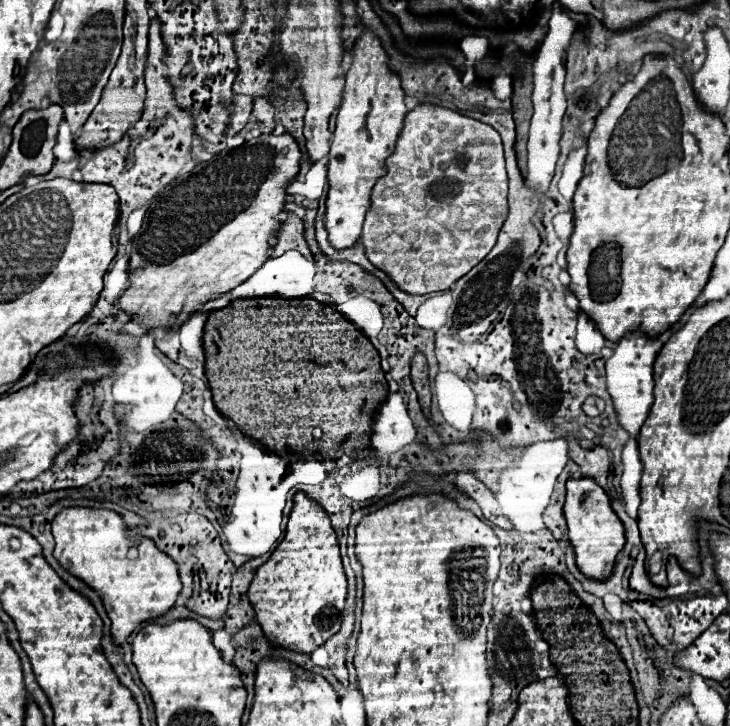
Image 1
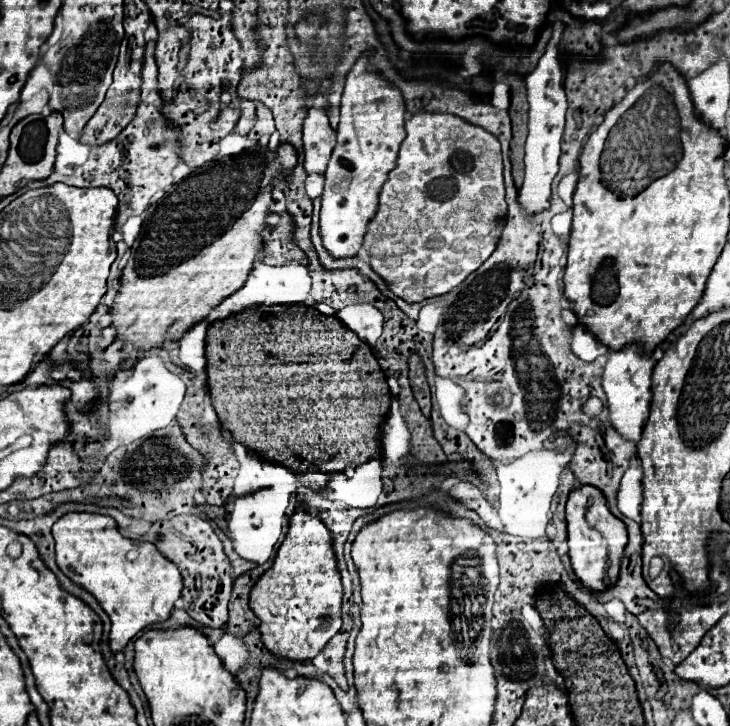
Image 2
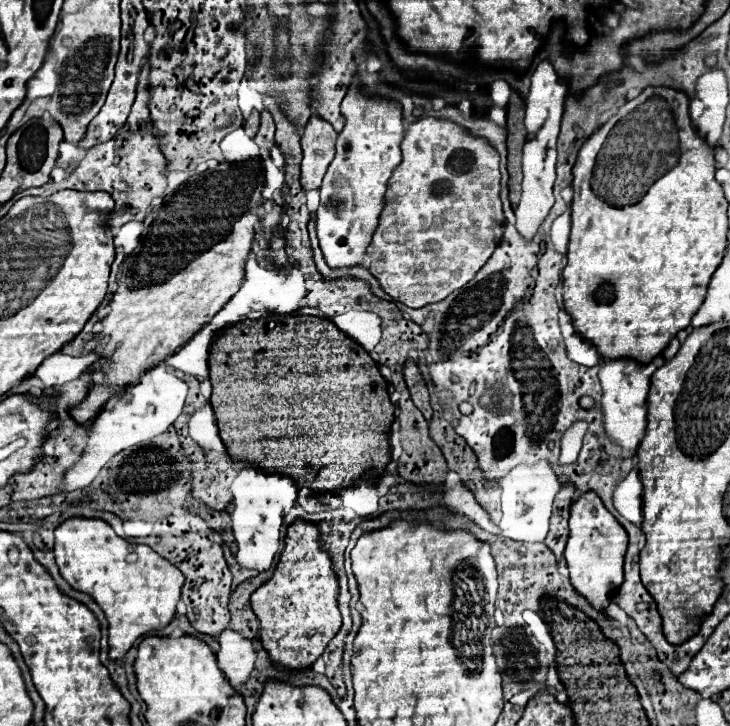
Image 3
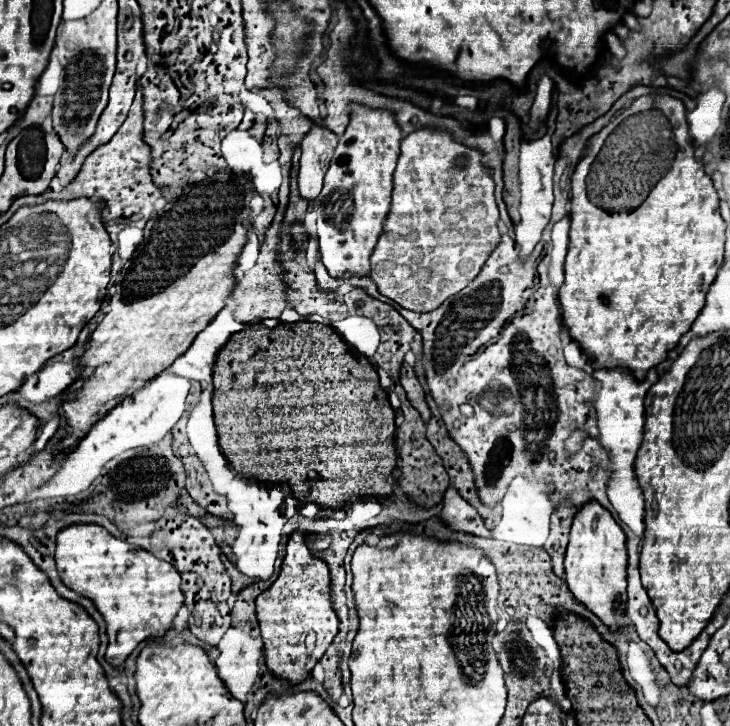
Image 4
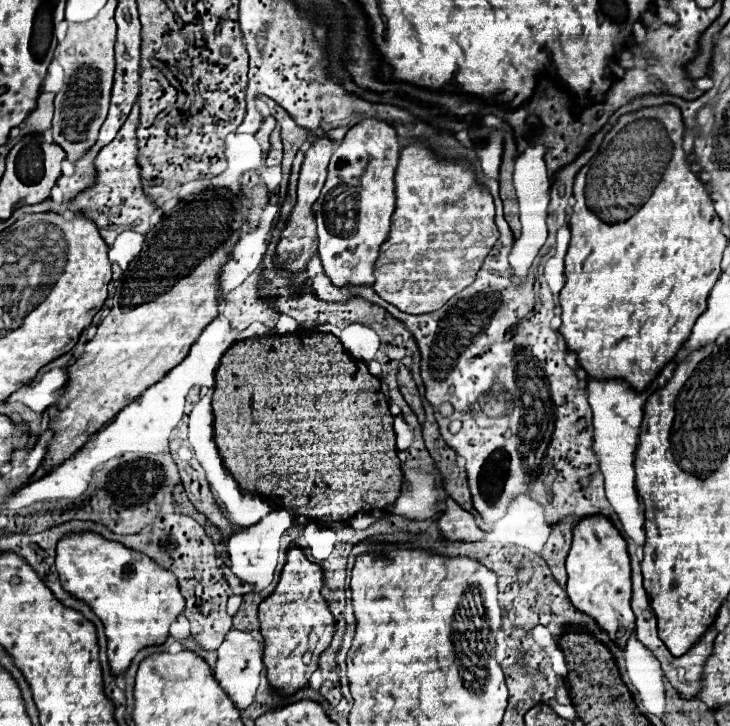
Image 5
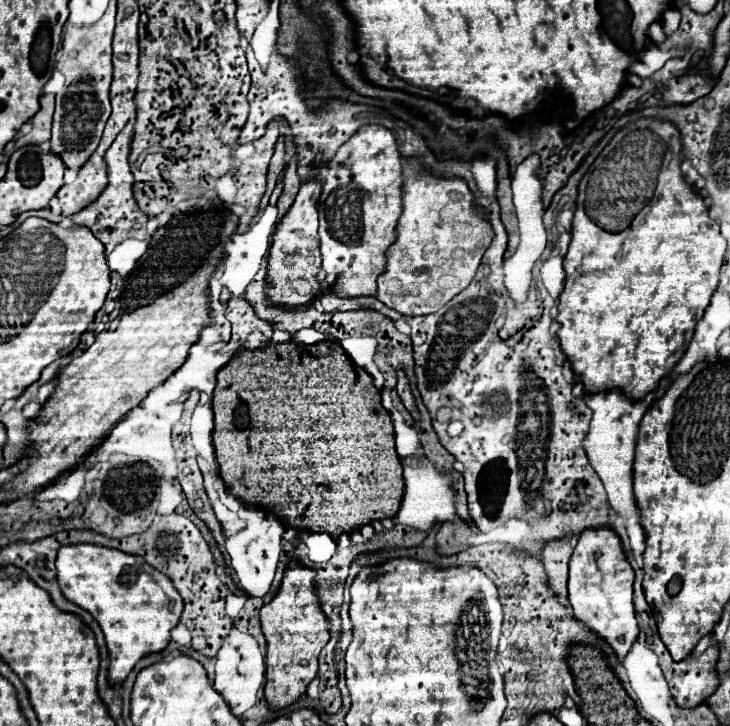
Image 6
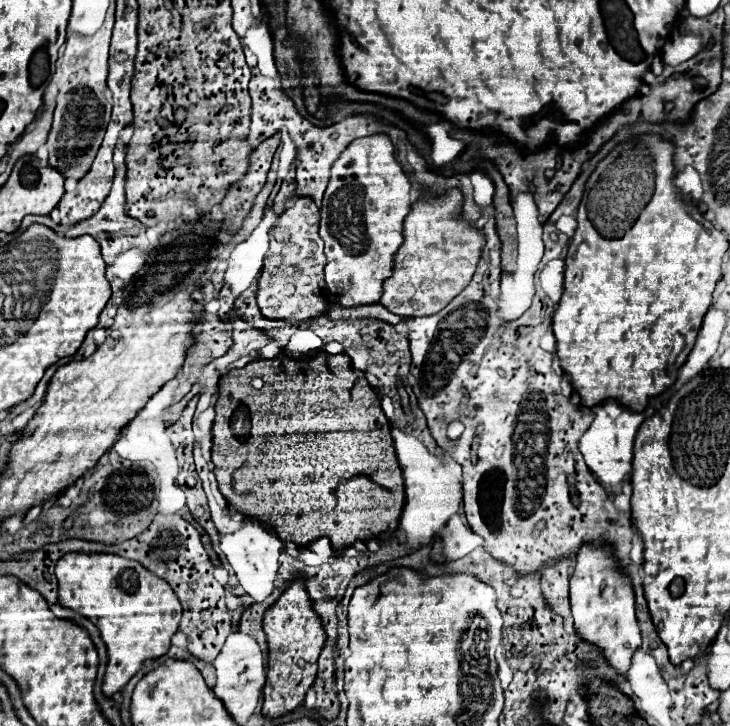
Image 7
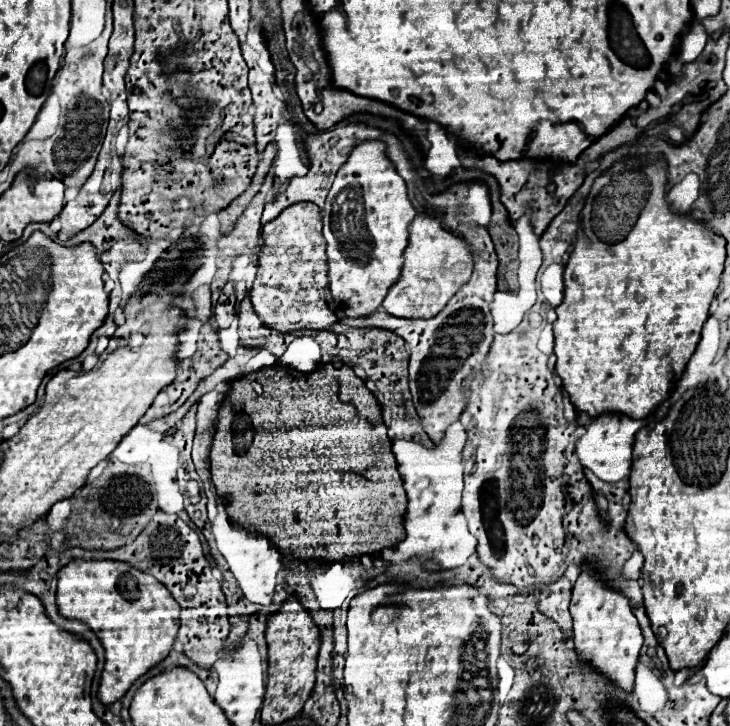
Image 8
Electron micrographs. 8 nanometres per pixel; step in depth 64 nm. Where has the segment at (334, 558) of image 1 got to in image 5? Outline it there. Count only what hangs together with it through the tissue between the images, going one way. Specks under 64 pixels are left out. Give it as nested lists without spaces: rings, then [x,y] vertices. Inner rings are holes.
[[[292,548],[288,550],[286,566],[282,570],[280,582],[262,604],[260,604],[260,626],[262,626],[262,636],[264,636],[264,666],[268,672],[268,682],[270,688],[280,694],[280,696],[292,696],[294,692],[302,690],[312,672],[318,668],[318,658],[320,654],[328,648],[332,634],[334,634],[334,620],[332,614],[328,612],[328,604],[324,604],[324,598],[320,594],[324,576],[318,564],[312,564],[306,556],[304,550]],[[310,634],[318,636],[316,648],[310,652],[308,646],[308,636]],[[310,652],[310,658],[306,660],[304,656]]]

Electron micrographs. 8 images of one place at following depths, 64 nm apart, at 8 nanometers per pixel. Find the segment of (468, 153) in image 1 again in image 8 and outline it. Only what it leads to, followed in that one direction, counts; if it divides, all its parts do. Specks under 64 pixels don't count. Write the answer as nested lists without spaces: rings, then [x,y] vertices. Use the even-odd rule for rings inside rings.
[[[418,214],[412,222],[410,242],[404,252],[404,268],[398,284],[394,284],[384,300],[384,310],[398,318],[418,320],[434,318],[448,300],[468,282],[472,274],[472,254],[466,242],[440,226],[440,220],[434,216]]]

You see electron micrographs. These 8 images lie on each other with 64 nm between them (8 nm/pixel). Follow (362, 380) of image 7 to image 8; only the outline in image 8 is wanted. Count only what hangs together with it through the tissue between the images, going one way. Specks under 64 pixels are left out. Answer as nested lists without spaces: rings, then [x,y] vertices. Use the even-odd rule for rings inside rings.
[[[276,364],[272,368],[264,368],[256,374],[250,374],[248,378],[234,382],[232,392],[228,392],[224,406],[218,412],[216,434],[214,434],[212,452],[210,452],[210,462],[212,462],[210,478],[216,486],[218,496],[224,502],[228,518],[248,532],[266,536],[278,548],[278,552],[284,554],[284,558],[288,558],[286,554],[292,554],[292,558],[300,560],[300,562],[308,562],[308,560],[314,560],[320,564],[344,562],[344,560],[360,558],[360,556],[376,556],[384,548],[394,548],[406,536],[404,514],[406,514],[408,500],[406,500],[406,492],[402,488],[402,480],[400,480],[396,460],[392,456],[390,446],[392,446],[392,442],[388,440],[386,426],[382,422],[382,408],[376,402],[374,394],[366,388],[364,380],[360,380],[352,368],[338,370],[332,364],[324,364],[320,368],[320,372],[302,376],[300,372],[296,372],[292,368],[282,368],[280,364]],[[260,422],[268,424],[268,432],[260,432],[260,428],[256,428],[256,424],[260,424]]]

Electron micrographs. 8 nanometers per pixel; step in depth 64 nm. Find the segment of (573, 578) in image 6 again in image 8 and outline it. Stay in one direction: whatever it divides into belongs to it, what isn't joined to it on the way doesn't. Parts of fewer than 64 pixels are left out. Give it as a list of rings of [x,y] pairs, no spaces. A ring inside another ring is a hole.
[[[582,568],[570,602],[570,614],[574,618],[574,650],[578,660],[590,664],[592,670],[602,674],[608,682],[616,684],[624,692],[632,692],[634,688],[634,672],[640,658],[642,648],[642,632],[636,616],[628,604],[628,598],[620,592],[612,592],[604,588],[588,568]]]

